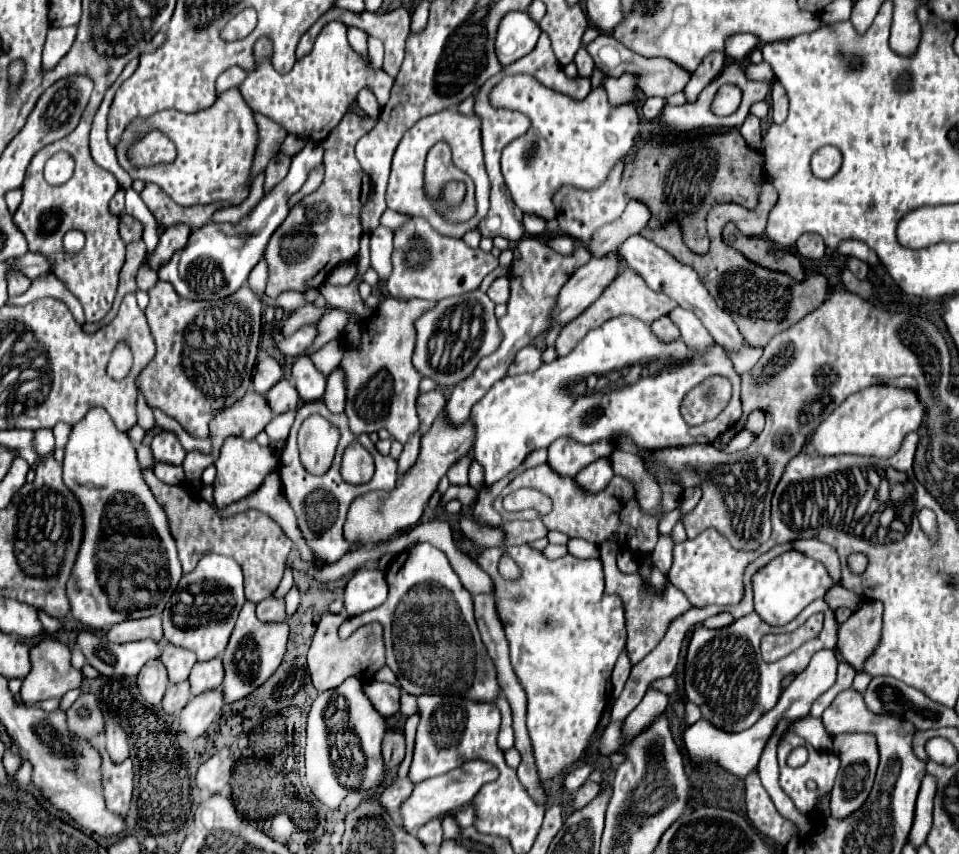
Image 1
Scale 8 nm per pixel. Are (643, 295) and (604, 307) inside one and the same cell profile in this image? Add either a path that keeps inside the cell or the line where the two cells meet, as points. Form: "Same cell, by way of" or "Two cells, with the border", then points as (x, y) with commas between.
Same cell, by way of (623, 307)

